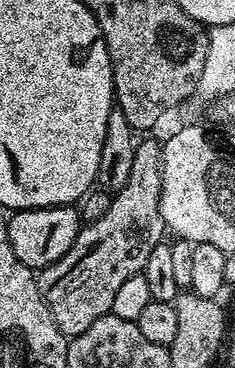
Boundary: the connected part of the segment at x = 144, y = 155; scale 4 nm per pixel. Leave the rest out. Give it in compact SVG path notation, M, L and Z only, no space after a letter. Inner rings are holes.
M143 141L134 151L134 167L130 167L130 179L113 196L110 207L98 219L87 222L74 239L70 251L53 265L39 270L40 294L50 311L58 331L71 339L82 335L90 323L111 314L114 295L126 279L135 273L143 273L150 251L161 244L166 226L160 218L161 142Z

